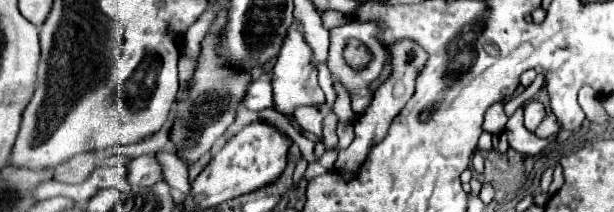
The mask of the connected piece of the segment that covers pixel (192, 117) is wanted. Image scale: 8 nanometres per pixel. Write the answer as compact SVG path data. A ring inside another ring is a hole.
M218 16L214 26L210 28L208 36L202 42L202 50L198 56L198 68L194 72L194 84L188 92L180 92L182 100L176 104L176 110L170 114L172 120L172 134L170 140L178 148L178 156L184 156L188 162L196 162L200 156L204 156L214 140L224 134L224 130L234 122L236 108L240 106L240 100L246 94L246 88L252 82L250 72L232 72L230 68L224 68L220 64L220 58L216 56L216 34L224 26L224 16Z

